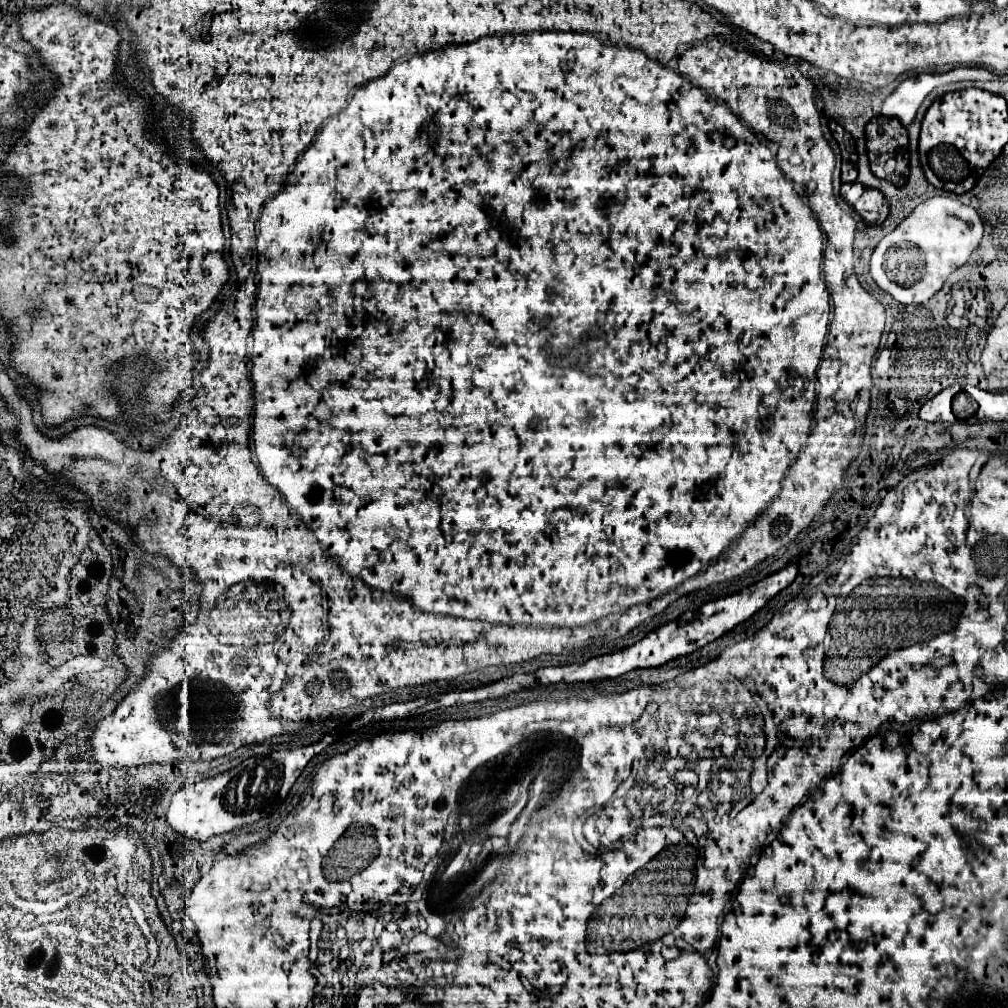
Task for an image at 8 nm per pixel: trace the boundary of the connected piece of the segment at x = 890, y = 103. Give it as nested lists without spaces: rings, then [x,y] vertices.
[[[953,69],[947,73],[923,73],[905,79],[899,87],[885,99],[881,115],[883,117],[897,117],[903,127],[911,125],[915,113],[923,99],[943,83],[957,83],[957,81],[983,81],[987,71],[983,69]]]

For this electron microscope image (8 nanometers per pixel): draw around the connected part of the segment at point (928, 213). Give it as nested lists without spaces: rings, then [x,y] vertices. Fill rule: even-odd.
[[[931,197],[917,205],[895,231],[887,233],[871,255],[871,277],[903,305],[921,305],[941,291],[945,279],[965,265],[983,237],[979,213],[949,197]]]

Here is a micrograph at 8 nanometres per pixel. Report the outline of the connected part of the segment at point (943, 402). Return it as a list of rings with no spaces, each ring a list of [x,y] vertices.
[[[952,385],[927,401],[919,410],[919,417],[927,422],[956,422],[952,402],[957,393],[962,390],[960,385]]]

